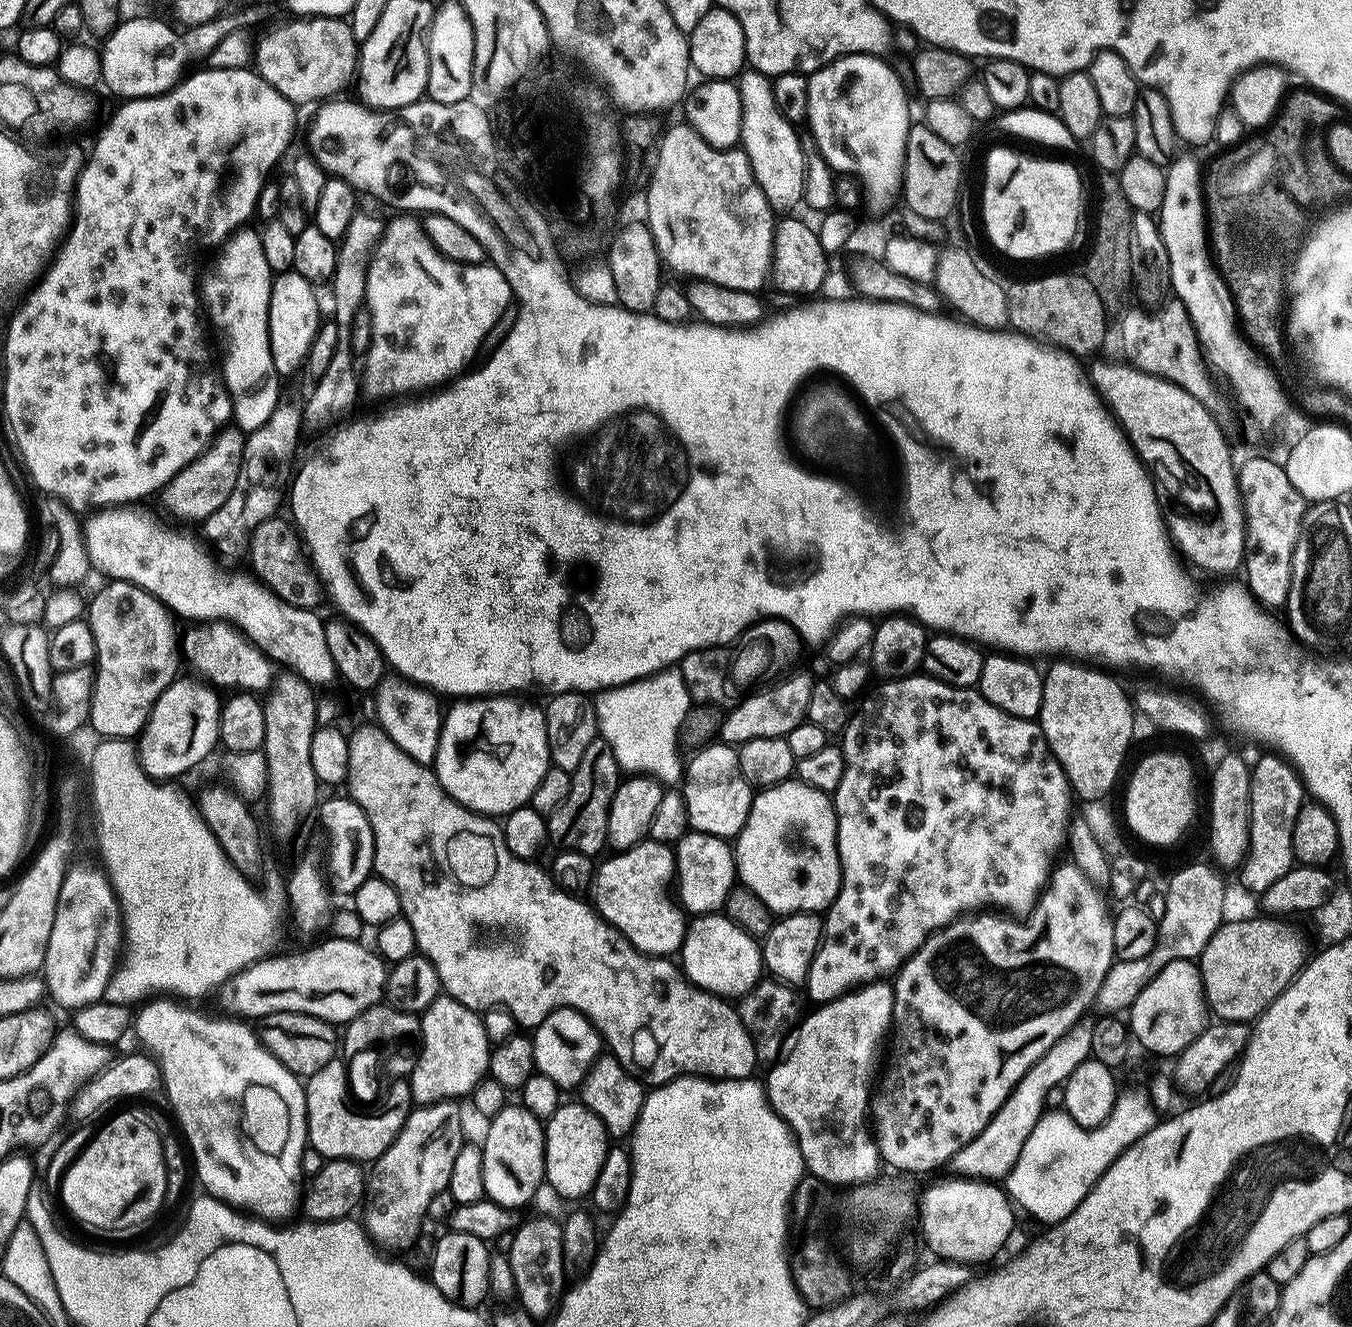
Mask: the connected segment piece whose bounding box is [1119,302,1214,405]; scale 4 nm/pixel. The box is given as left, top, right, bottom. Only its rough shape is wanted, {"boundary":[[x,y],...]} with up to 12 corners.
{"boundary":[[1179,302],[1125,307],[1123,355],[1211,405],[1214,388]]}

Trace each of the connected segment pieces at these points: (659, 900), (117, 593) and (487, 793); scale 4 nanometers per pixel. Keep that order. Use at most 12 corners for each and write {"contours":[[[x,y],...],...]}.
{"contours":[[[645,838],[595,865],[591,903],[638,951],[668,958],[686,916],[675,851]],[[146,590],[86,604],[90,728],[132,738],[177,679],[178,632]],[[470,698],[442,716],[434,771],[503,818],[550,767],[544,708]]]}

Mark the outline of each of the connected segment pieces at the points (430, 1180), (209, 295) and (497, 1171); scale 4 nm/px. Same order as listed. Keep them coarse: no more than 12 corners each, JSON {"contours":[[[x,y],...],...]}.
{"contours":[[[456,1100],[413,1107],[370,1168],[366,1231],[408,1248],[466,1143]],[[241,231],[202,280],[228,339],[235,425],[282,402],[268,329],[274,273]],[[519,1103],[487,1121],[484,1194],[517,1210],[545,1183],[545,1125]]]}

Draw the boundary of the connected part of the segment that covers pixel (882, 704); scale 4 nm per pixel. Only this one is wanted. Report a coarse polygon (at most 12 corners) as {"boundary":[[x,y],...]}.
{"boundary":[[927,674],[844,728],[829,1004],[1035,905],[1068,775]]}

